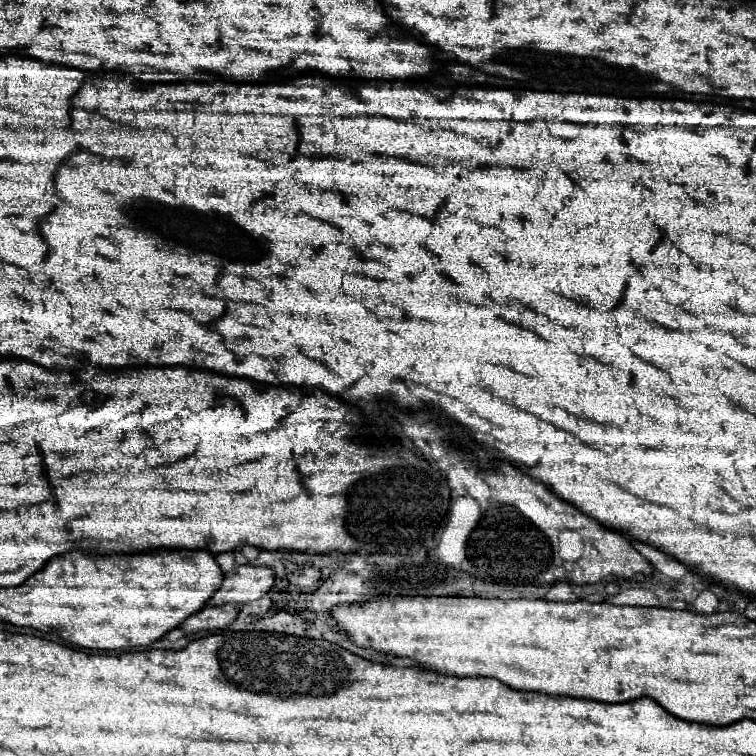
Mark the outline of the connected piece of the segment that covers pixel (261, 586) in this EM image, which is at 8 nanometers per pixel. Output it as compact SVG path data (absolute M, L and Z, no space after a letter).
M241 565L225 573L221 589L211 597L211 605L221 603L251 603L271 591L275 583L275 571L261 565Z

